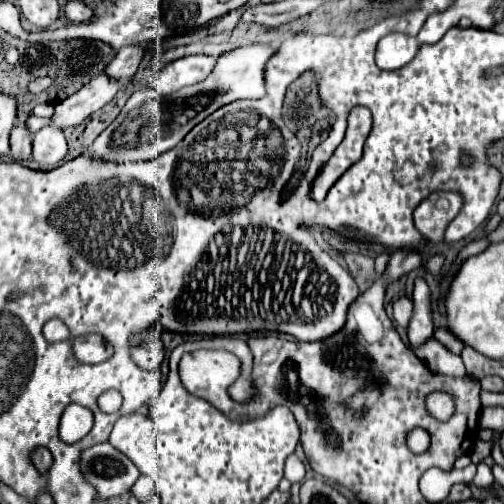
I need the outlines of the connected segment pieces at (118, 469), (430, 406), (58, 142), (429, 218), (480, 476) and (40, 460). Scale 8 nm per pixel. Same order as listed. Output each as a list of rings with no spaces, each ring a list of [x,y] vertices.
[[[96,444],[82,452],[80,468],[84,478],[94,484],[100,498],[112,498],[130,492],[140,476],[140,470],[120,450],[106,444]]]
[[[432,392],[426,396],[424,406],[432,418],[446,422],[446,418],[452,418],[454,414],[454,396],[448,392]]]
[[[44,126],[42,130],[38,130],[34,134],[32,148],[34,148],[32,150],[32,158],[36,162],[40,162],[42,166],[50,166],[50,168],[60,166],[62,158],[68,152],[66,136],[56,126]]]
[[[436,190],[414,210],[414,224],[422,238],[432,244],[444,242],[444,232],[448,224],[462,210],[464,198],[450,190]]]
[[[480,462],[478,464],[478,472],[476,472],[476,478],[474,478],[474,484],[480,486],[480,488],[488,488],[494,484],[494,478],[492,478],[492,472],[490,472],[490,466]]]
[[[36,448],[36,450],[32,452],[32,463],[36,466],[36,470],[38,470],[40,474],[46,474],[53,463],[50,450],[48,450],[48,448]]]

